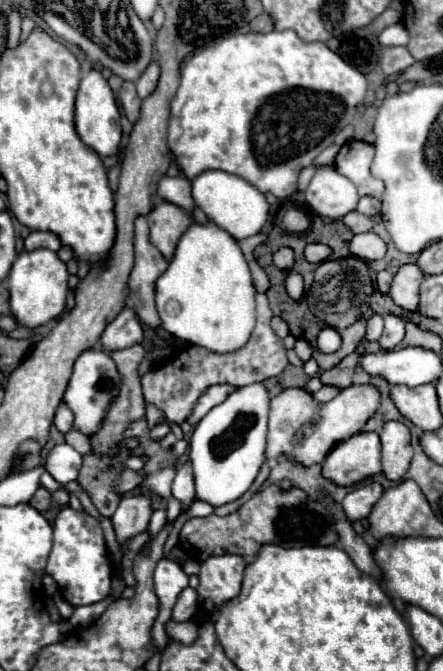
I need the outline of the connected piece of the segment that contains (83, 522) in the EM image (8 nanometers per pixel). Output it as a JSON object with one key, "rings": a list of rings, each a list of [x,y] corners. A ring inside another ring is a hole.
{"rings":[[[62,507],[54,521],[54,547],[48,557],[46,573],[62,585],[62,597],[72,605],[92,605],[106,599],[112,591],[112,565],[108,557],[108,547],[100,523],[86,511],[74,511],[72,507]]]}

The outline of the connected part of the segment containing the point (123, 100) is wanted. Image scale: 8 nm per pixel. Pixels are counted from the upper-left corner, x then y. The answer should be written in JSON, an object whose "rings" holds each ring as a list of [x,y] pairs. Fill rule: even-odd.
{"rings":[[[124,81],[122,89],[118,91],[118,101],[120,101],[120,105],[122,105],[124,115],[128,117],[128,121],[136,123],[138,117],[140,117],[140,105],[142,105],[142,99],[138,97],[134,83]]]}

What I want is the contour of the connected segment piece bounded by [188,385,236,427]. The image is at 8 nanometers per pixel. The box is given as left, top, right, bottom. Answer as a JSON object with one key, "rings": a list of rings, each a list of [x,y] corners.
{"rings":[[[212,385],[212,387],[208,387],[208,391],[198,399],[198,403],[194,405],[194,411],[192,411],[192,415],[188,417],[188,423],[194,427],[194,425],[198,425],[198,421],[212,409],[212,407],[216,407],[216,405],[220,405],[230,393],[234,393],[236,391],[236,387],[234,385]]]}

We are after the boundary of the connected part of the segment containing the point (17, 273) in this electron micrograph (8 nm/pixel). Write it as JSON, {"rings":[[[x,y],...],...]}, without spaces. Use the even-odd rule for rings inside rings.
{"rings":[[[50,249],[38,251],[22,251],[12,265],[8,275],[8,291],[10,291],[10,309],[20,327],[36,329],[56,319],[64,311],[66,295],[68,295],[68,269],[66,263],[58,259],[58,255]]]}

